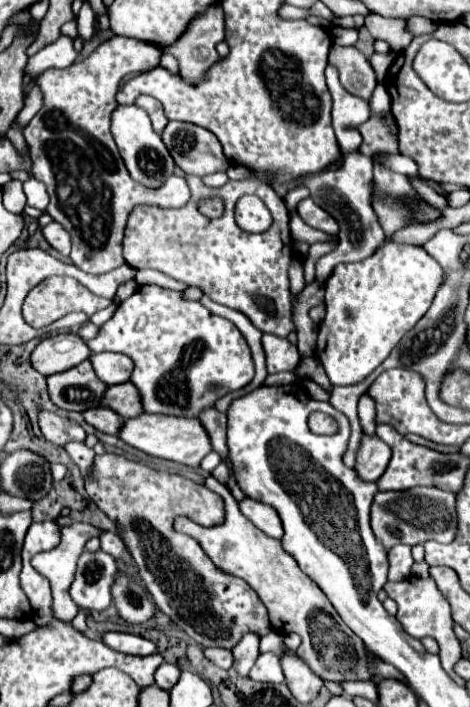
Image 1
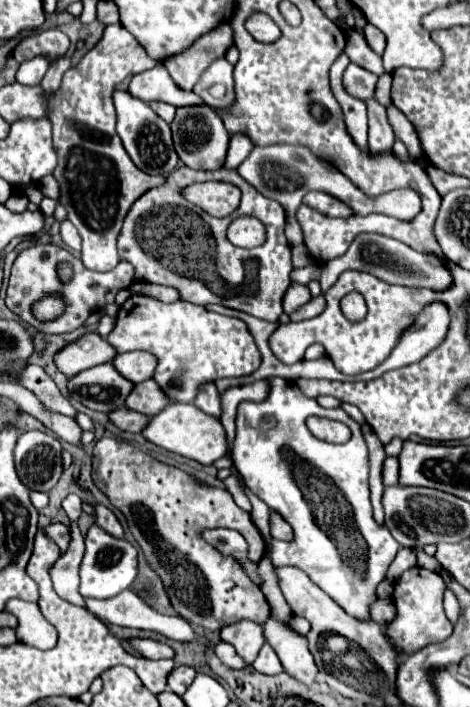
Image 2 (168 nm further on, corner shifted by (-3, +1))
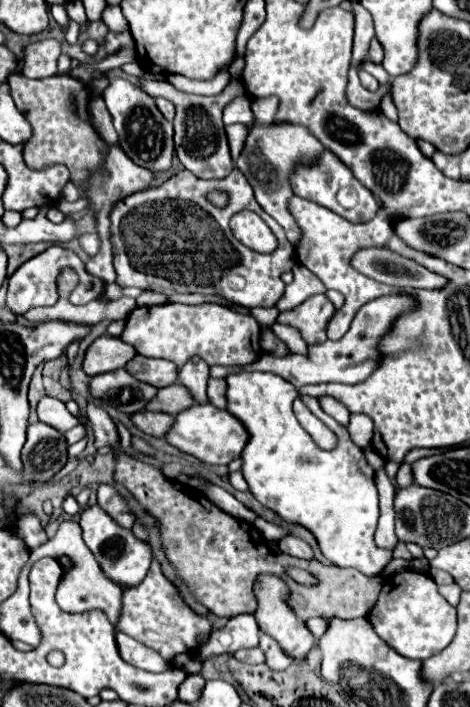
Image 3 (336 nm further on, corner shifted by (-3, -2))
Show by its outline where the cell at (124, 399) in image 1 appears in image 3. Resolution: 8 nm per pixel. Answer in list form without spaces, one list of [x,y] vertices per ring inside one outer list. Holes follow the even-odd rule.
[[[174,383],[174,385],[158,389],[156,399],[150,399],[146,411],[160,411],[160,413],[168,413],[168,415],[178,415],[180,411],[188,409],[190,405],[194,405],[194,399],[186,391],[186,387],[182,387],[180,383]]]

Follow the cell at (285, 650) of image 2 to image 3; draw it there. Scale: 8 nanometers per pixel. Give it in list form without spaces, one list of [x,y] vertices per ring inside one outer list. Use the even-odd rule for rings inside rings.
[[[260,575],[258,583],[256,583],[256,597],[258,597],[258,609],[254,613],[258,627],[270,635],[272,639],[276,639],[276,643],[280,643],[282,651],[288,653],[296,663],[306,661],[306,655],[310,653],[310,649],[314,647],[314,637],[312,633],[306,629],[304,621],[300,621],[294,611],[286,605],[286,595],[288,595],[288,587],[284,585],[284,581],[276,575]]]

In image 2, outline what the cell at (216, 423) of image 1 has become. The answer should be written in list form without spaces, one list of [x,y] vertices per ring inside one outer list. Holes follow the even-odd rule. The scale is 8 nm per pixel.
[[[206,382],[204,386],[198,388],[194,406],[198,406],[200,410],[204,410],[206,414],[220,416],[220,392],[216,390],[216,386],[212,382]]]

